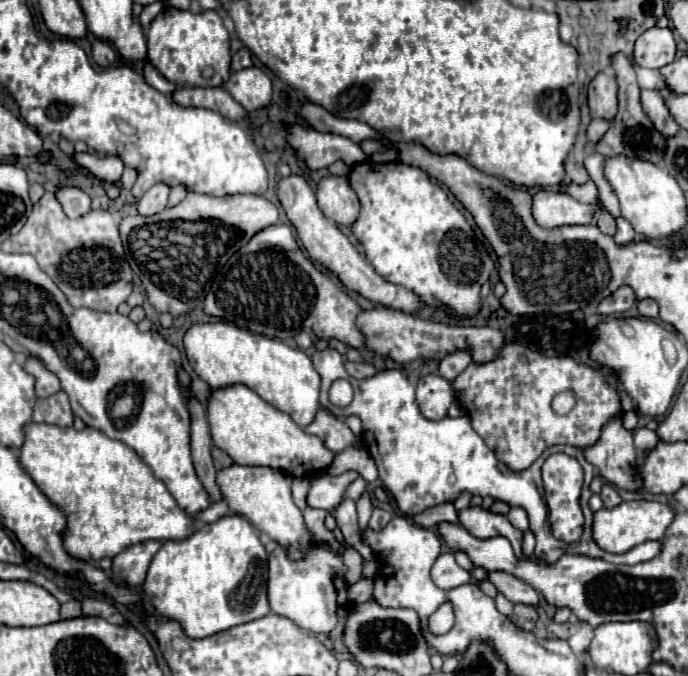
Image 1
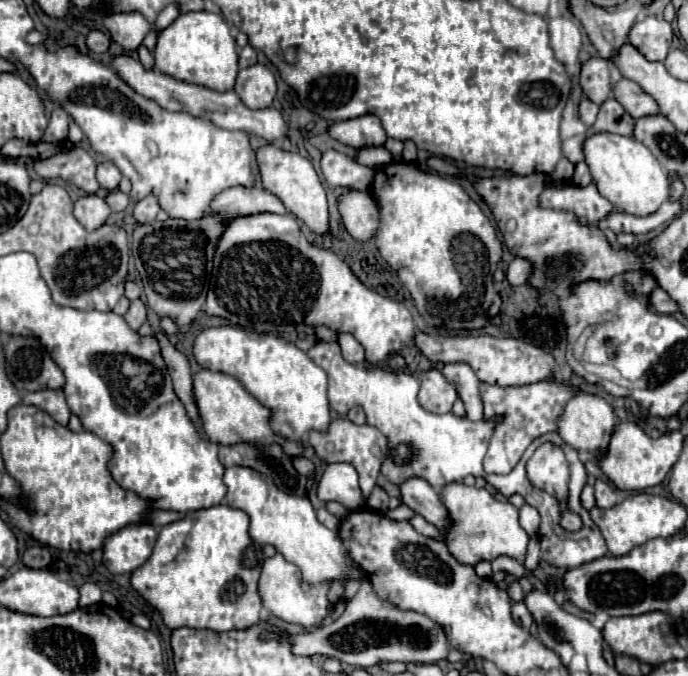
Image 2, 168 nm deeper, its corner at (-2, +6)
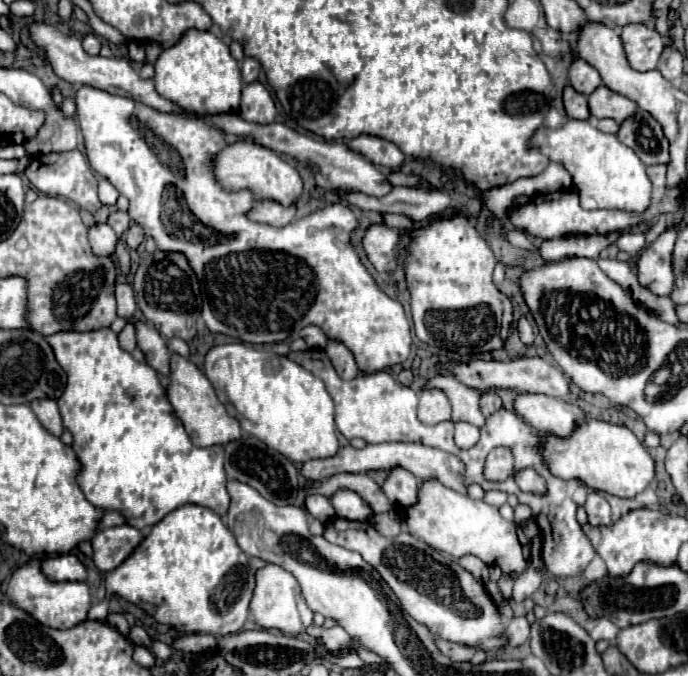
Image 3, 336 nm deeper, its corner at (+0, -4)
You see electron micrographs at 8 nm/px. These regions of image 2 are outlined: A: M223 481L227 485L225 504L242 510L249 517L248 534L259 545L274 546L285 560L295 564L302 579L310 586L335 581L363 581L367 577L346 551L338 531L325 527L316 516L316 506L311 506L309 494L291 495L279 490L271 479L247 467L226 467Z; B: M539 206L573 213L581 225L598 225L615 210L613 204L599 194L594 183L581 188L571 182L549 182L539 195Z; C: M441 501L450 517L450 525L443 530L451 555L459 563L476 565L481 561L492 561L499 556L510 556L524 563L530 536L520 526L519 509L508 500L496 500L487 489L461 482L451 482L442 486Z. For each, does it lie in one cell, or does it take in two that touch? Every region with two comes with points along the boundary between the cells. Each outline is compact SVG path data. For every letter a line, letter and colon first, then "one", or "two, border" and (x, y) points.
A: one
B: one
C: one

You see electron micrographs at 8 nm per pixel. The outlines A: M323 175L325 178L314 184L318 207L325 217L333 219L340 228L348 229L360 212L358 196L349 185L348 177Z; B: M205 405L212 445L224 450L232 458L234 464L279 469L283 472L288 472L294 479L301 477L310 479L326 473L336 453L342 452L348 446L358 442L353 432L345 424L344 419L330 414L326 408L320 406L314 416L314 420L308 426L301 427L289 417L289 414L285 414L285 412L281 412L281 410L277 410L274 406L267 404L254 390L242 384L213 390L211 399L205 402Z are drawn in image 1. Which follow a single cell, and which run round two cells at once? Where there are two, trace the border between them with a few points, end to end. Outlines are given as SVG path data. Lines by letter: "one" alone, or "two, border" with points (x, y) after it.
A: one
B: two, border (304, 427), (305, 431), (316, 435), (335, 453)

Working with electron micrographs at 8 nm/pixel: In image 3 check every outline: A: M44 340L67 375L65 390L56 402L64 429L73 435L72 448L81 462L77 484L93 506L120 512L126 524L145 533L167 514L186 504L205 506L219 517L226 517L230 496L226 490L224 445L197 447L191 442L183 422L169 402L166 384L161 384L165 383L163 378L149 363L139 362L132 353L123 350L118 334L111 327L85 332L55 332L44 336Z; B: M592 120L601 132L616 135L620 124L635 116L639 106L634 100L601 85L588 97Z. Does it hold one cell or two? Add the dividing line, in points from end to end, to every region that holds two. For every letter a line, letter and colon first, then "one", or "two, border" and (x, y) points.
A: one
B: two, border (594, 121), (597, 118), (611, 117), (619, 125)

